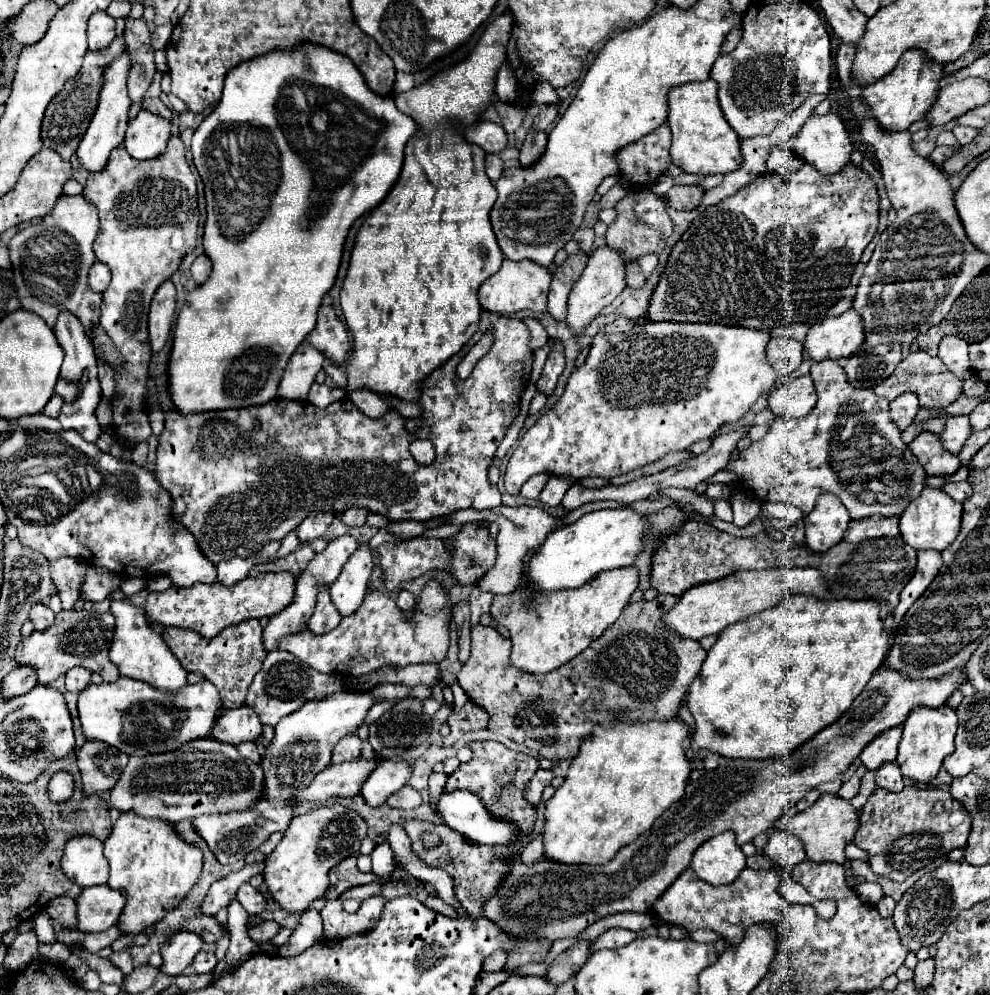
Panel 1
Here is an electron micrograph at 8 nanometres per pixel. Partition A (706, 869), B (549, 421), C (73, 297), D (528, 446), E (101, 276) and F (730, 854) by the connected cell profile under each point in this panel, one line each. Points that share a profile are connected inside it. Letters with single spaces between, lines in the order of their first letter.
A F
B D
C
E

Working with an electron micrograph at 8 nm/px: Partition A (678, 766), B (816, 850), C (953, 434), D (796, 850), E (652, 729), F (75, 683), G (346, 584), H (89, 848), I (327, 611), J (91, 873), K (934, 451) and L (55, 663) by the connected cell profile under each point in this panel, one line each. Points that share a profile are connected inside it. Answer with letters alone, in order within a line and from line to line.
A E
B
C
D
F
G
H J
I
K
L

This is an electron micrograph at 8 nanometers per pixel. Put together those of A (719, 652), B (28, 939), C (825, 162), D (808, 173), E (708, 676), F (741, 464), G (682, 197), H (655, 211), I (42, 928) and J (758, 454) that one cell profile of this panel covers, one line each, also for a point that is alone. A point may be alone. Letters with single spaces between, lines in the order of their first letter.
A E
B
C
D
F J
G
H
I

